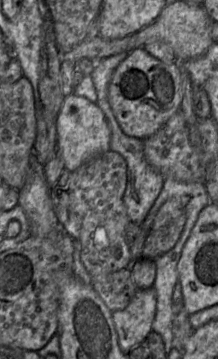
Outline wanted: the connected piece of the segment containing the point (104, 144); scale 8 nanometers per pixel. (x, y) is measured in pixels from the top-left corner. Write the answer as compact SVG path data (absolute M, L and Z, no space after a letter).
M74 93L64 97L61 109L56 118L57 153L61 156L66 170L75 171L85 162L110 150L111 131L105 115L97 103Z

